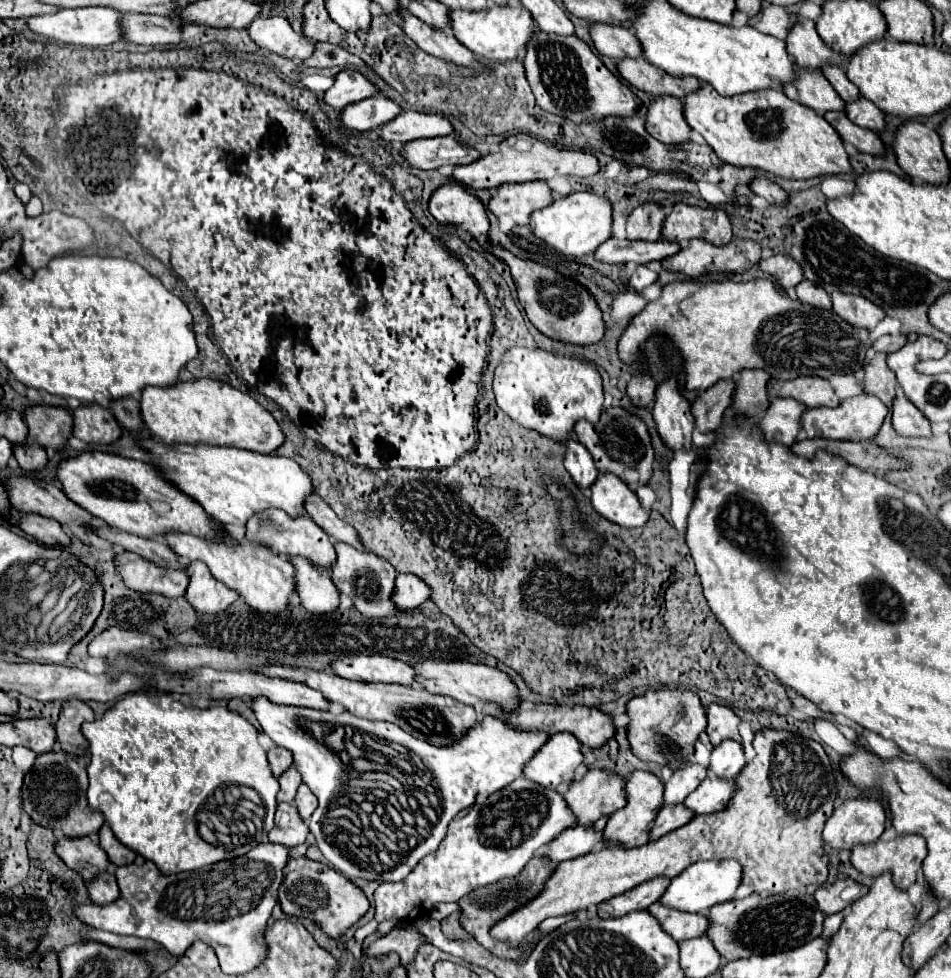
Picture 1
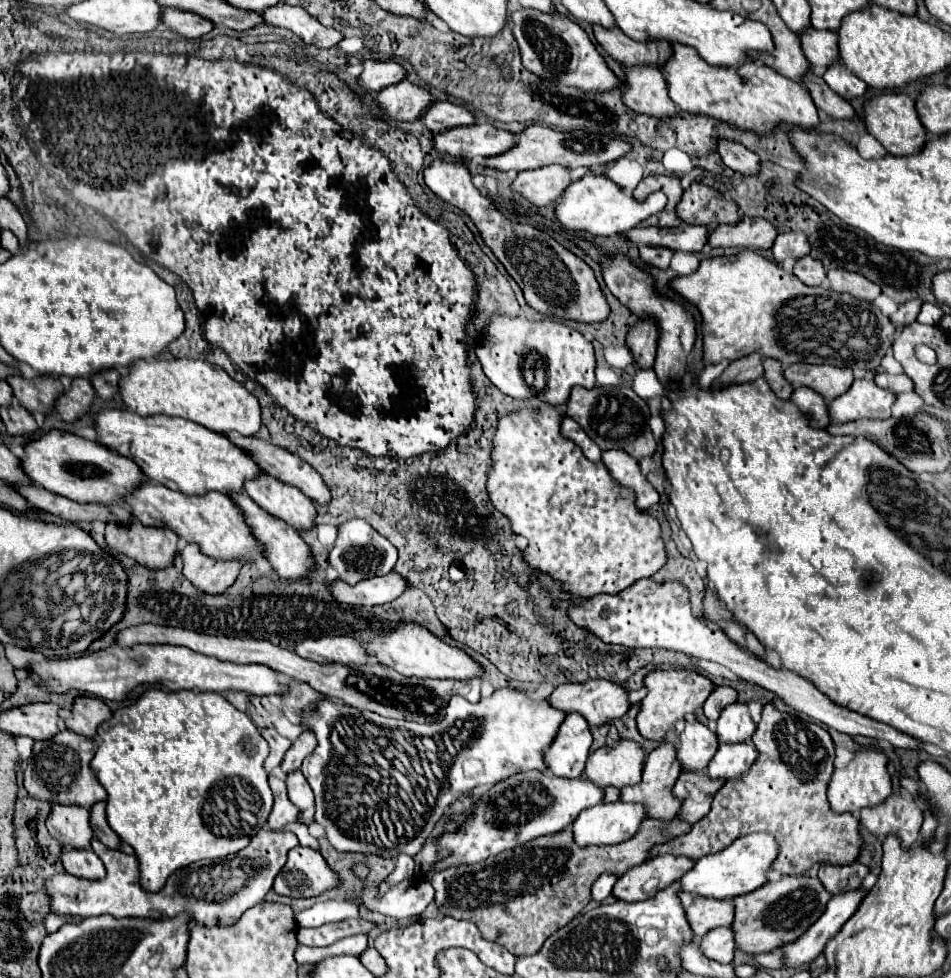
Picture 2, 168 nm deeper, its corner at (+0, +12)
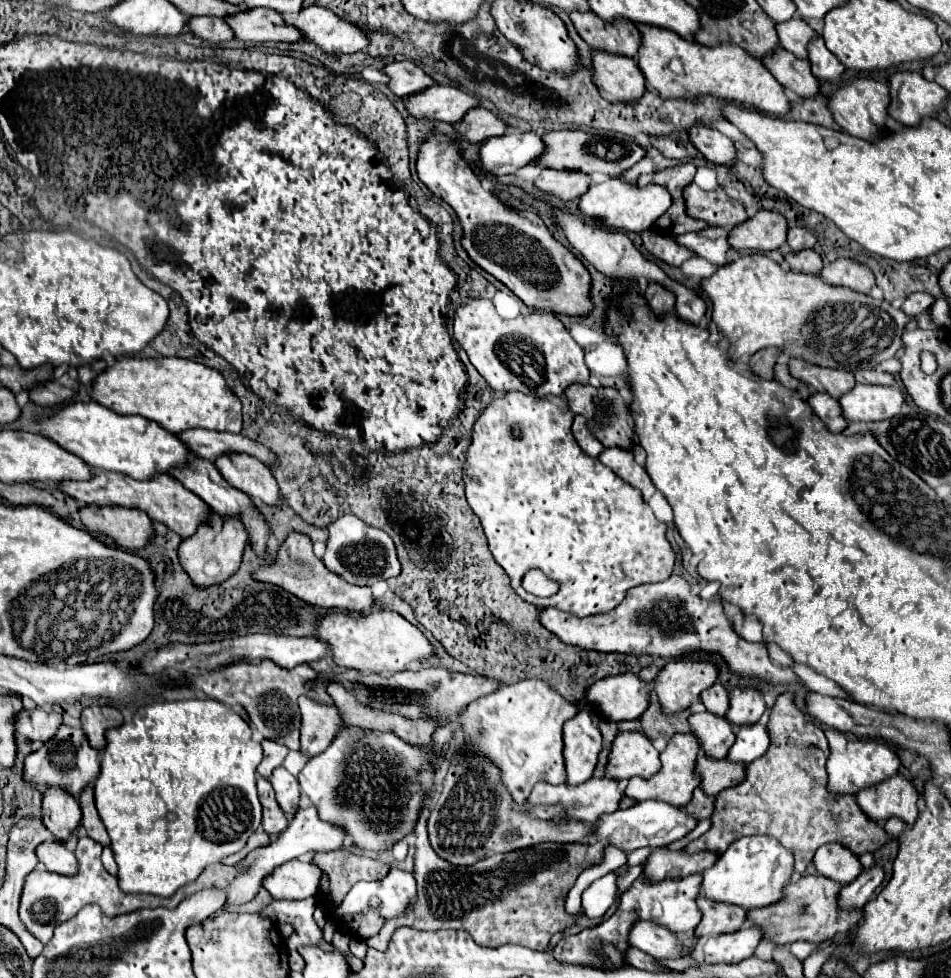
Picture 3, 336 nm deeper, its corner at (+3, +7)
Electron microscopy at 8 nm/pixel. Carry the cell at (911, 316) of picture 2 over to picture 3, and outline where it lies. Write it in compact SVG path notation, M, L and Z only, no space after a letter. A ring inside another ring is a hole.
M914 292L912 296L906 298L902 310L908 314L908 316L918 316L922 314L924 310L928 310L932 304L934 304L934 296L932 294L926 294L926 292Z

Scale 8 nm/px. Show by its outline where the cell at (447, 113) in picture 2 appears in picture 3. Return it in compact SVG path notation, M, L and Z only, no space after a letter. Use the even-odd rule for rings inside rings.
M472 108L458 124L458 132L474 144L482 144L492 136L502 136L506 134L506 128L508 124L498 114L486 108Z

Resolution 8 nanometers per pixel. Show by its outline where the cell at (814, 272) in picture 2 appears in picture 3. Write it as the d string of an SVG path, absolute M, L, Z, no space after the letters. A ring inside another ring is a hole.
M800 250L800 252L788 252L786 262L790 264L790 268L794 272L810 272L810 274L818 274L818 270L822 268L822 256L816 250Z

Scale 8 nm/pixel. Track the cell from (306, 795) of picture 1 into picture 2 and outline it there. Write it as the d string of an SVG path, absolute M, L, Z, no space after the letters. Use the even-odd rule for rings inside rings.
M301 771L289 773L285 783L287 783L287 793L289 793L291 803L295 803L301 811L313 809L313 791L311 791L307 779L303 779Z

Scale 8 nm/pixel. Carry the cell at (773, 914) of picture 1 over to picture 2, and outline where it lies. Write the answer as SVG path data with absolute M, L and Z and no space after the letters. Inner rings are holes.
M805 875L783 877L777 883L765 883L765 887L759 887L755 893L751 891L751 895L739 895L739 899L733 899L735 923L731 925L737 949L751 955L769 953L775 947L797 939L823 915L829 899L831 895L821 881Z

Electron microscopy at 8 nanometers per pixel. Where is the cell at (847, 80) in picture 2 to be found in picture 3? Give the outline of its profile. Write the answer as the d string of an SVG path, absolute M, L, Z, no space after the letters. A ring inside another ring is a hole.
M814 36L808 44L808 60L812 66L812 74L820 80L828 80L832 84L840 84L842 82L842 72L844 66L840 64L840 60L824 46L824 40L818 36Z

